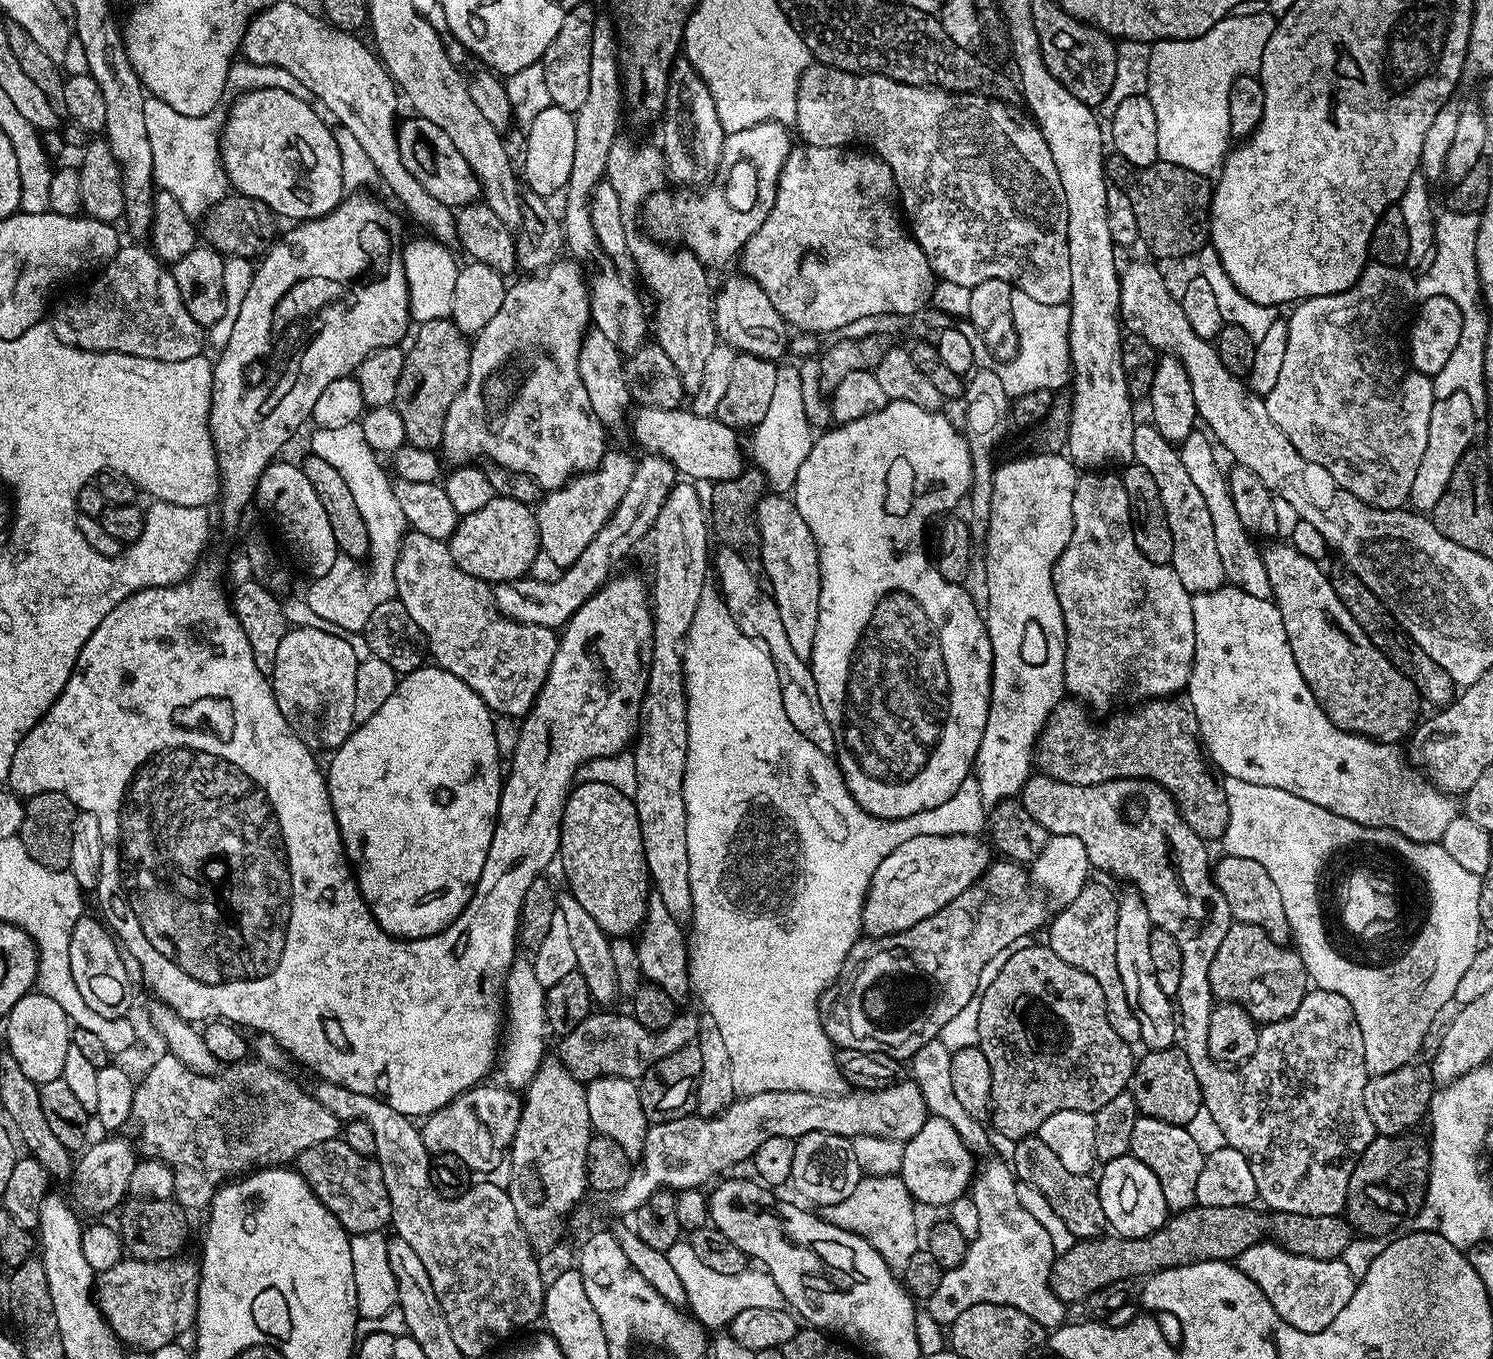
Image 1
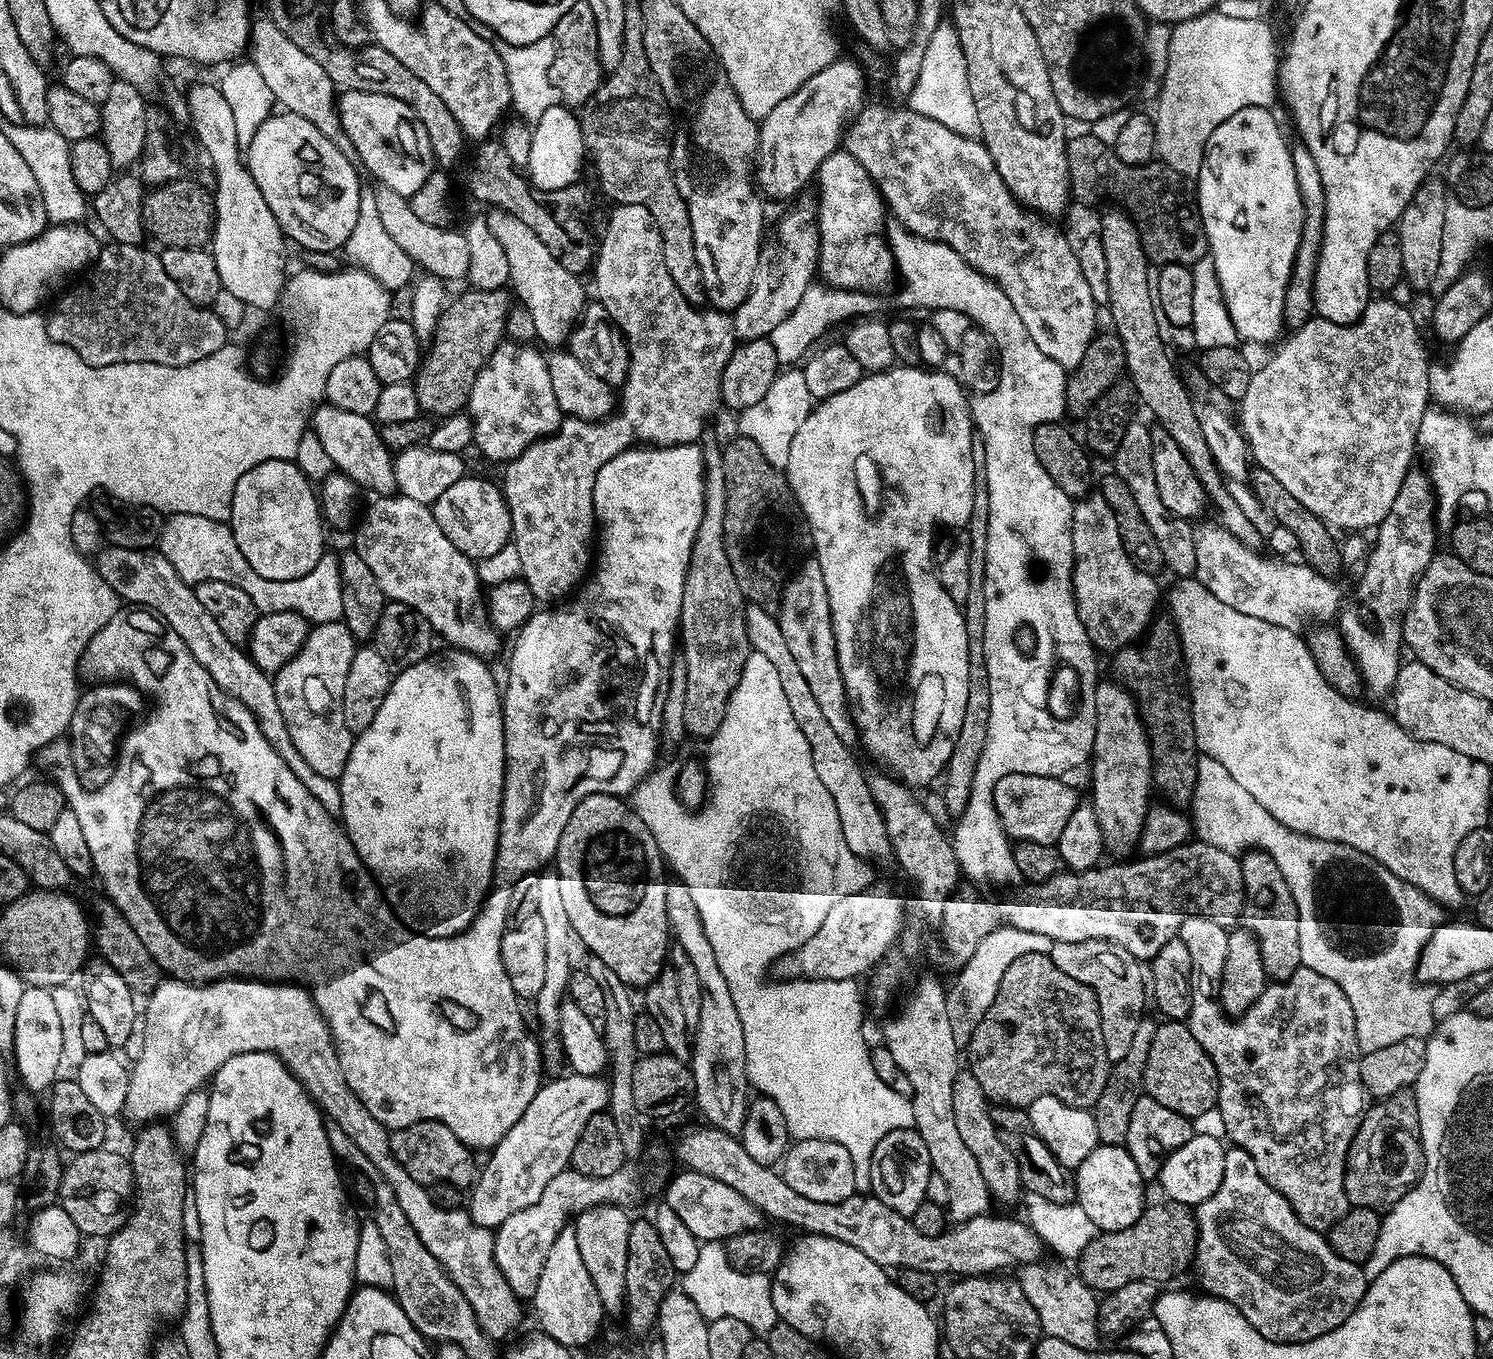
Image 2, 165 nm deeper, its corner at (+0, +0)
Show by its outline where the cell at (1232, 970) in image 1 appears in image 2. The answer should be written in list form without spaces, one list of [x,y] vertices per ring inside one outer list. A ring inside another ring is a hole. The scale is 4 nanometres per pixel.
[[[1248,850],[1239,857],[1244,883],[1244,898],[1247,903],[1242,908],[1243,927],[1249,928],[1258,938],[1260,953],[1266,974],[1273,980],[1285,980],[1301,965],[1298,946],[1298,906],[1292,897],[1278,862],[1270,858],[1268,852]]]

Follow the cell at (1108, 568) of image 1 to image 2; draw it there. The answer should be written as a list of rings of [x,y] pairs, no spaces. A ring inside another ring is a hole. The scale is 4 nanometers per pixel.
[[[1084,494],[1079,497],[1072,505],[1072,550],[1074,553],[1074,563],[1072,565],[1072,591],[1076,593],[1076,609],[1080,611],[1080,617],[1084,623],[1086,634],[1090,638],[1090,642],[1101,653],[1109,652],[1115,653],[1117,650],[1135,645],[1147,633],[1154,617],[1157,615],[1156,603],[1161,603],[1162,588],[1156,585],[1156,580],[1151,571],[1145,570],[1141,565],[1137,564],[1135,560],[1129,556],[1124,543],[1120,537],[1118,530],[1118,518],[1114,518],[1114,510],[1110,510],[1110,502],[1106,502],[1106,498],[1099,494]]]

